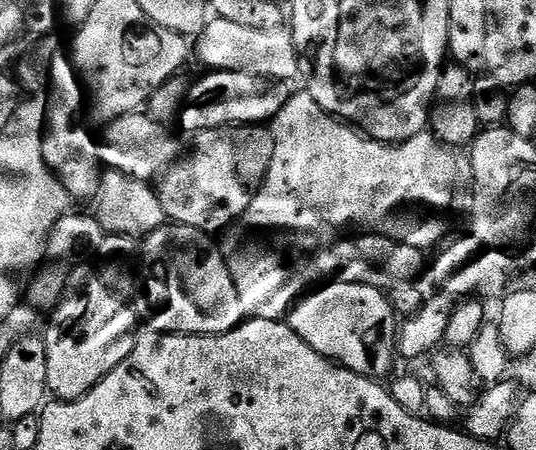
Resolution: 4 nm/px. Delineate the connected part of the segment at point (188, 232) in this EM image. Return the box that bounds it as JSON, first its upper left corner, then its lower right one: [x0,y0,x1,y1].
[134,222,246,336]

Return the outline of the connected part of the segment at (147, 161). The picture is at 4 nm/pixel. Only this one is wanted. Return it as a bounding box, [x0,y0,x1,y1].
[98,111,182,182]

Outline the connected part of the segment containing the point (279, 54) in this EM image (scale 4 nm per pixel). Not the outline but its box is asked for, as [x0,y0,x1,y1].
[194,18,302,82]

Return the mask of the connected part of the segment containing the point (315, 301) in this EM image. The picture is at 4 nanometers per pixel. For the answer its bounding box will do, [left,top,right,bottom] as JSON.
[288,281,398,380]

